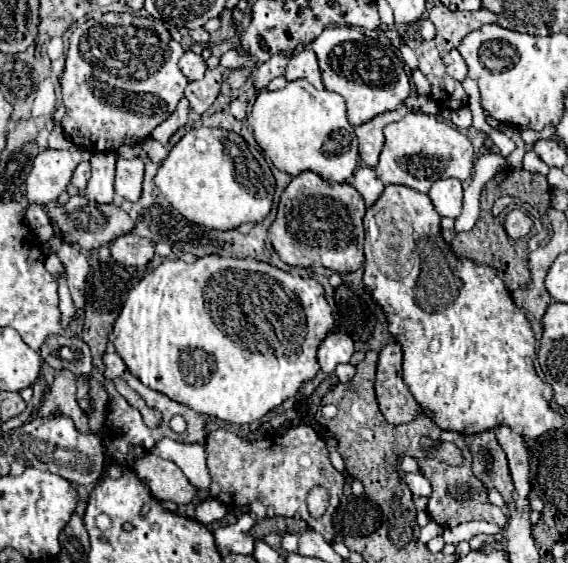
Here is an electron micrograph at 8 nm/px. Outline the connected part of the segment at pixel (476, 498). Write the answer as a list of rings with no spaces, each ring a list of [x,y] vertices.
[[[442,431],[442,440],[446,440],[446,442],[454,440],[454,444],[462,450],[462,456],[464,456],[462,466],[450,466],[450,464],[444,464],[442,460],[420,460],[418,458],[418,468],[420,468],[422,476],[426,476],[430,480],[430,484],[432,484],[432,494],[428,498],[428,514],[430,514],[430,518],[434,522],[438,522],[442,526],[448,520],[456,520],[456,522],[484,520],[484,522],[490,522],[490,524],[504,526],[504,512],[488,502],[486,486],[472,474],[470,454],[468,454],[462,438],[464,438],[464,435],[458,432]]]

